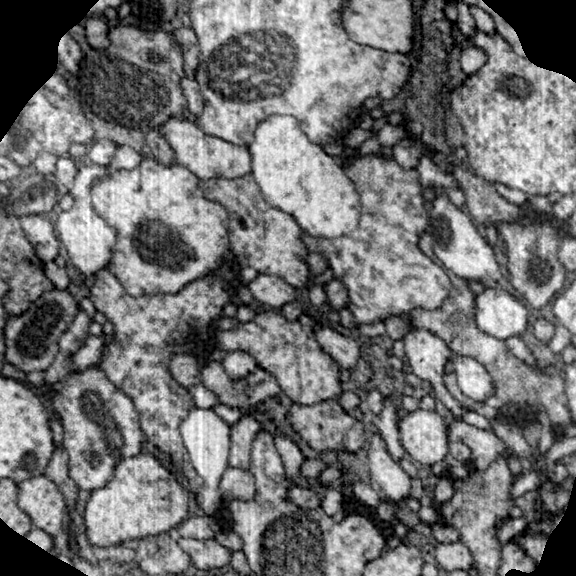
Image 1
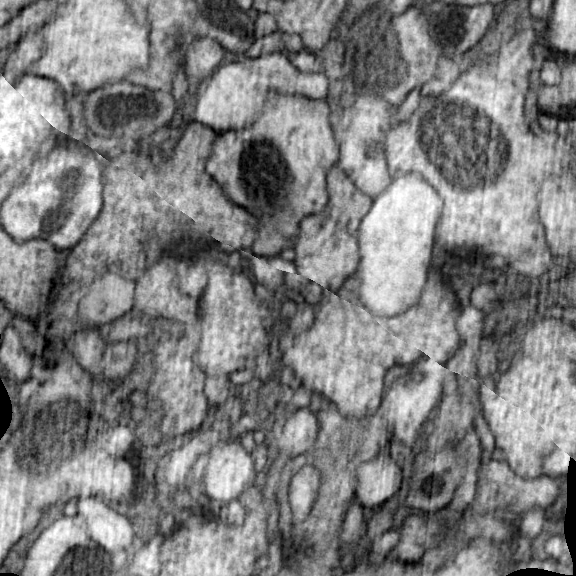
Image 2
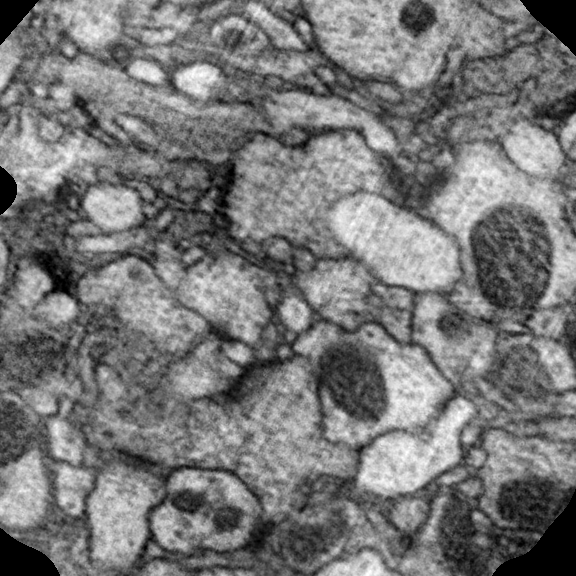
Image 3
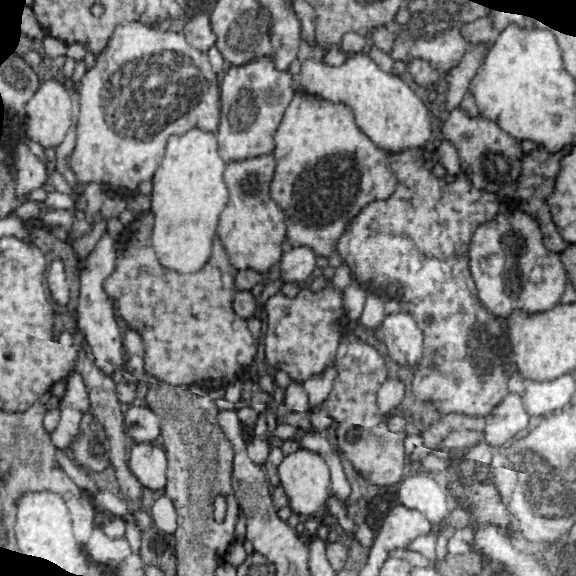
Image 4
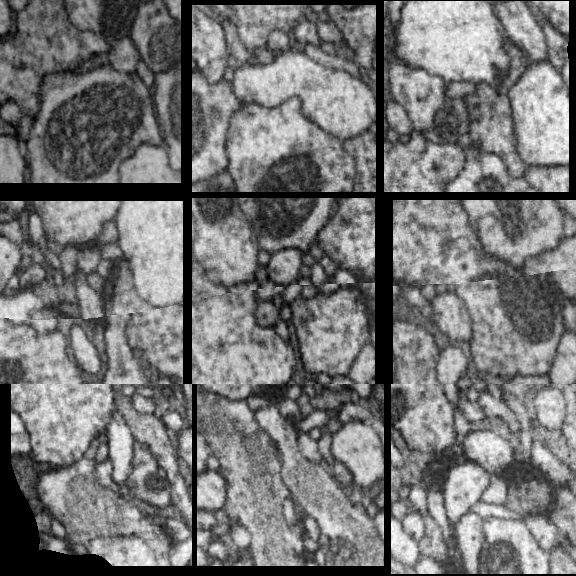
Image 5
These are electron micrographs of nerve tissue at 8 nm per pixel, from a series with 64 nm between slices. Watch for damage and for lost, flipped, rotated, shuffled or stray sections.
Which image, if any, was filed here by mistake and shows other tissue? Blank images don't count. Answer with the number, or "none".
none

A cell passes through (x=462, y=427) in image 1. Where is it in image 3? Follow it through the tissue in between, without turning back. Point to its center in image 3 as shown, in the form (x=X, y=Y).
(x=106, y=176)

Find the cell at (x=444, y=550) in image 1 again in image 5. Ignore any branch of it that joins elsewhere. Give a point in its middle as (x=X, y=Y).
(x=429, y=569)

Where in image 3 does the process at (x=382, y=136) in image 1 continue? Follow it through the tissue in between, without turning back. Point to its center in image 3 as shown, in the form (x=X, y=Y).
(x=415, y=143)

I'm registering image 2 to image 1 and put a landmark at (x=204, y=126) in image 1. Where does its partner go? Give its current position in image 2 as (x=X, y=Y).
(x=385, y=136)

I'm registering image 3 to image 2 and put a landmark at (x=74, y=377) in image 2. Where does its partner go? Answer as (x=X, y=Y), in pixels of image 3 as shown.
(x=82, y=382)

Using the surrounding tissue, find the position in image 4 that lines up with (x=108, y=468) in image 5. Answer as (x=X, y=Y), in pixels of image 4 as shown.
(x=53, y=421)

